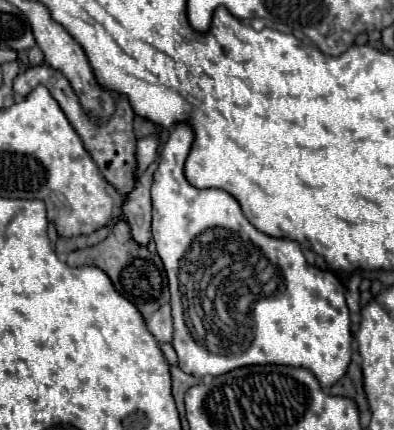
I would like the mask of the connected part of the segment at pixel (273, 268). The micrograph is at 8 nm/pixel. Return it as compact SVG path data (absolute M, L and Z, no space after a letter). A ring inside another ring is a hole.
M181 121L175 123L165 147L159 153L159 167L155 171L153 187L151 187L151 197L153 197L153 241L157 243L157 253L165 265L167 277L169 277L169 289L171 289L171 307L173 307L173 323L175 323L175 337L173 337L173 347L179 357L179 367L193 375L193 377L205 377L205 375L223 375L229 373L231 369L239 369L243 365L289 365L289 367L303 367L309 369L321 383L323 389L329 389L333 383L337 383L345 373L351 363L351 321L349 321L349 309L345 303L343 295L343 285L331 271L321 271L313 265L309 265L303 259L303 251L299 243L291 239L275 239L269 237L261 231L257 231L247 217L243 215L239 203L225 191L221 189L197 189L193 187L185 175L183 175L183 165L185 159L191 151L193 145L193 129L189 123ZM205 233L205 239L197 239L197 235Z

